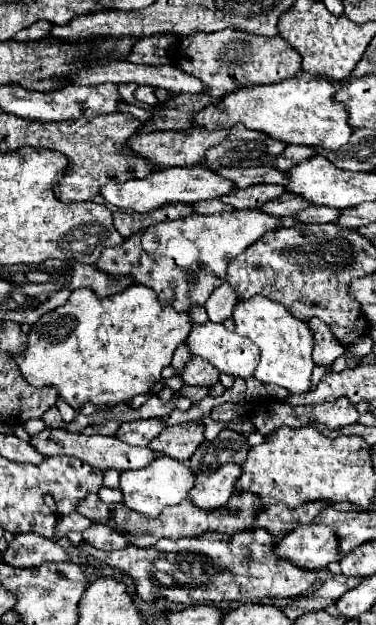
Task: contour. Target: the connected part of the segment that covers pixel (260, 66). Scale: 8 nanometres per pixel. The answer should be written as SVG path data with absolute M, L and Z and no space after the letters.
M223 29L217 33L195 33L185 37L179 51L175 45L173 63L199 77L207 85L209 95L223 97L231 93L235 83L267 85L295 77L295 73L301 69L301 55L283 37L261 37L245 31Z

